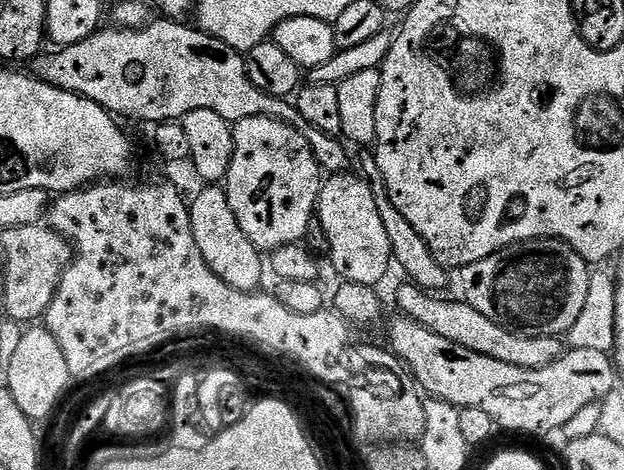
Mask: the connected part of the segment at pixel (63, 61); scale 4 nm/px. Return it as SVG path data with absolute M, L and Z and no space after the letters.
M168 18L155 20L143 28L102 27L91 38L54 51L54 56L38 56L31 64L32 75L45 84L74 92L103 106L114 117L146 120L149 126L167 120L180 121L191 110L215 110L219 118L232 125L243 118L270 116L290 124L307 138L322 173L341 174L348 169L348 147L338 137L315 130L315 126L299 114L296 103L263 94L247 75L242 53L201 31L200 27L188 28L185 22Z

